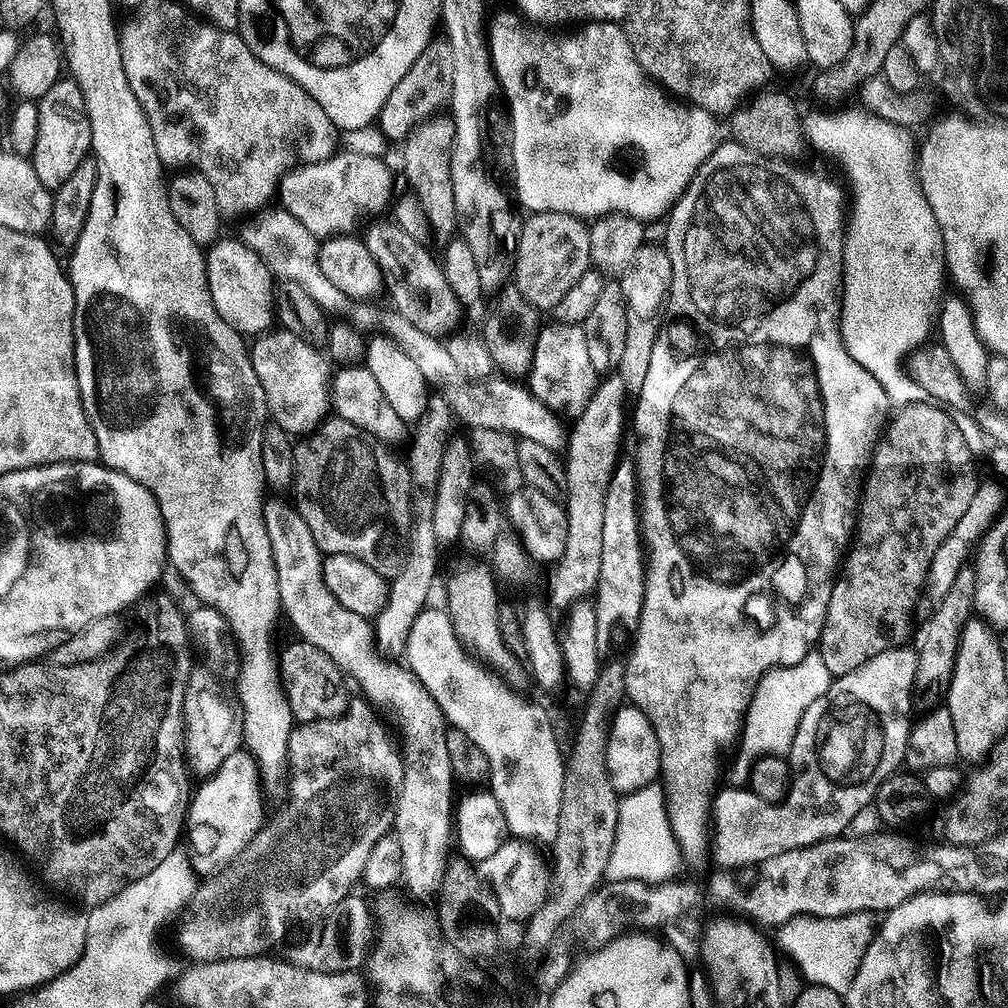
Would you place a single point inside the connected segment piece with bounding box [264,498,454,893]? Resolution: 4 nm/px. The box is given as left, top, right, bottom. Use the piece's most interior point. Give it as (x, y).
(424, 821)

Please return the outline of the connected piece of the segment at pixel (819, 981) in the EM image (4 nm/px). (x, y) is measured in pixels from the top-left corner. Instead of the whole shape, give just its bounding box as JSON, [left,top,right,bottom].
[778,912,874,994]

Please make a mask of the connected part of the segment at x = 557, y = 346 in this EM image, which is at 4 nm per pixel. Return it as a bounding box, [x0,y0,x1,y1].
[526,323,598,418]

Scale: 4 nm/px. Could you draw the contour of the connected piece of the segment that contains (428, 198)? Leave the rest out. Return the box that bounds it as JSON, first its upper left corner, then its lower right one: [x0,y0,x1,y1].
[403,114,457,232]

